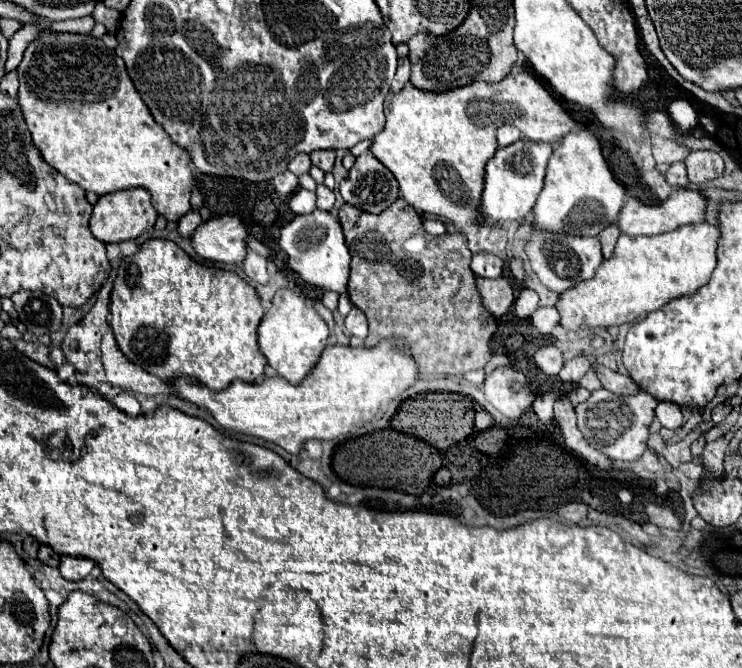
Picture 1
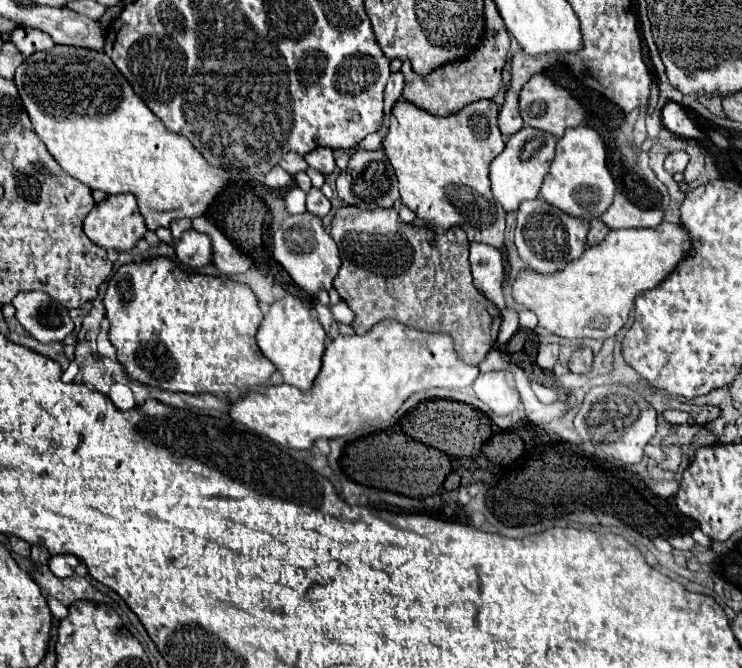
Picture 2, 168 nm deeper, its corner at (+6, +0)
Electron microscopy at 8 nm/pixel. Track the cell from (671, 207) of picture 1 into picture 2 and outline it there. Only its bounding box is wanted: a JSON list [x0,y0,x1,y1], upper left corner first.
[602,192,664,230]

